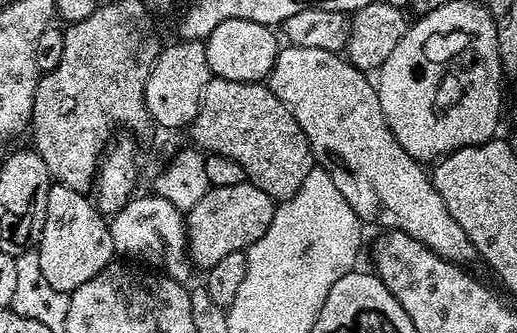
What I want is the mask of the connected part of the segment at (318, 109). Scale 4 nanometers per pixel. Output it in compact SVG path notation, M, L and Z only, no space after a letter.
M286 46L281 49L268 77L268 87L280 102L300 122L300 130L310 143L317 167L328 170L332 174L332 182L352 210L356 210L359 221L363 225L375 224L378 230L403 232L416 242L428 246L438 256L451 260L453 264L469 265L476 253L468 234L460 230L460 222L448 214L448 206L444 206L444 198L436 190L431 173L426 172L421 163L396 142L392 130L388 126L388 118L384 118L384 110L380 110L380 98L375 81L356 65L350 63L345 55L328 50L308 50Z

